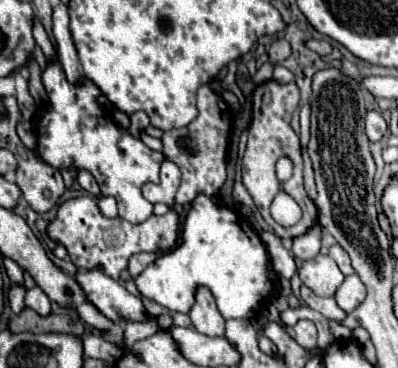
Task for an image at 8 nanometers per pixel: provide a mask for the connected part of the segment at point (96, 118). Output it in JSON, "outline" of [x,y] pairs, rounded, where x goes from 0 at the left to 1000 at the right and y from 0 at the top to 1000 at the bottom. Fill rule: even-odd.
{"outline":[[[148,166],[118,177],[108,193],[108,231],[123,274],[93,318],[93,399],[103,427],[143,459],[183,448],[229,465],[254,524],[294,541],[299,590],[329,606],[359,606],[374,595],[384,584],[384,557],[354,530],[354,508],[369,492],[399,492],[410,416],[379,410],[354,378],[329,372],[319,356],[279,334],[244,280],[254,253],[244,231],[224,226],[224,215],[209,215],[209,231],[173,231]]]}

